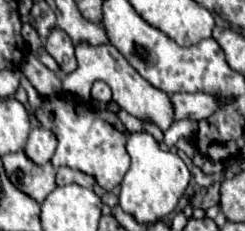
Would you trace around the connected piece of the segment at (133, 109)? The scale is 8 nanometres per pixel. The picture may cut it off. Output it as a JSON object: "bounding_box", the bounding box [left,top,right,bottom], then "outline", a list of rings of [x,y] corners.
{"bounding_box":[62,45,174,131],"outline":[[[76,45],[76,57],[78,57],[78,69],[62,79],[64,93],[70,93],[74,99],[88,101],[92,83],[102,79],[110,85],[114,103],[118,103],[130,115],[144,119],[144,121],[150,121],[150,123],[158,125],[162,131],[170,129],[170,125],[174,123],[174,107],[170,101],[170,95],[164,93],[162,89],[156,89],[146,79],[142,79],[140,73],[122,57],[122,53],[114,45],[98,45],[98,47]]]}

